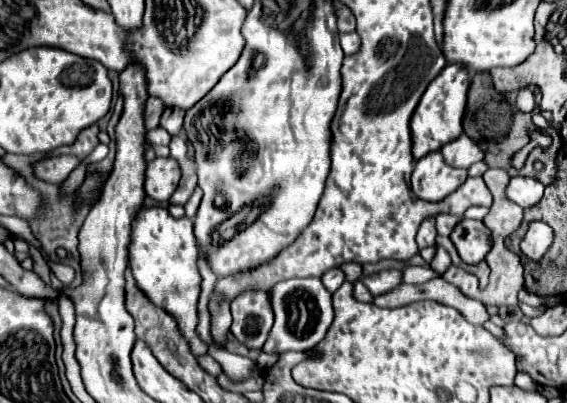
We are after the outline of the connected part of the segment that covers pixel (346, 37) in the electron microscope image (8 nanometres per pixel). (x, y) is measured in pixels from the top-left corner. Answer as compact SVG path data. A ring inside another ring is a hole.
M343 33L339 35L341 37L341 47L345 51L345 55L355 55L361 47L361 39L357 33Z

